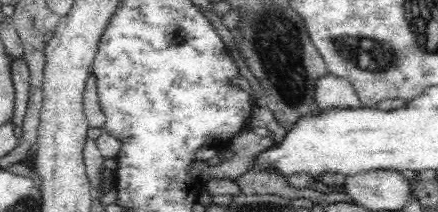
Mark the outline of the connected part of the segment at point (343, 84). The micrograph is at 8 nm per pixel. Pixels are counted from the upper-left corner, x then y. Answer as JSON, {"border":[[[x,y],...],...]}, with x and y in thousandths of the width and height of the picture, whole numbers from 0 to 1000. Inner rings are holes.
{"border":[[[751,349],[724,377],[719,481],[731,519],[831,509],[808,406],[795,377]]]}

